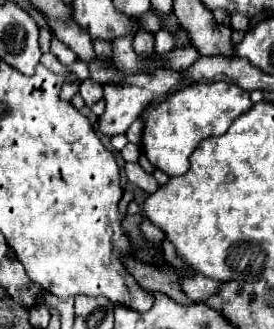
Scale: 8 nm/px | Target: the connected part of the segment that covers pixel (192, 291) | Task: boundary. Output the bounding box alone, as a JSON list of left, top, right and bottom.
[175,271,221,301]

